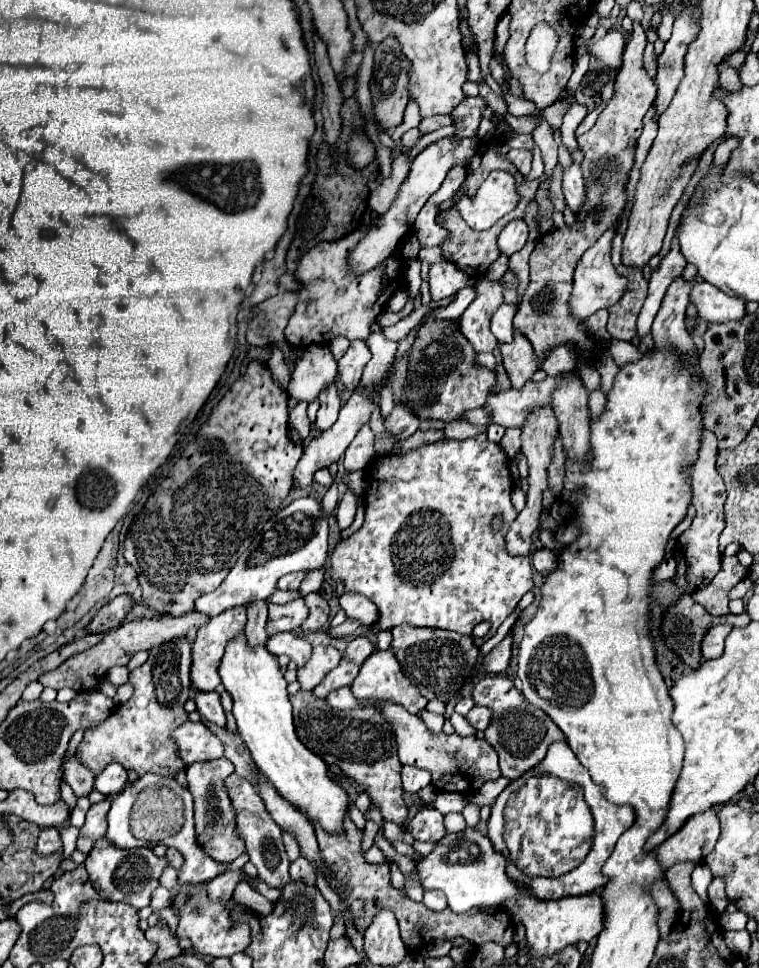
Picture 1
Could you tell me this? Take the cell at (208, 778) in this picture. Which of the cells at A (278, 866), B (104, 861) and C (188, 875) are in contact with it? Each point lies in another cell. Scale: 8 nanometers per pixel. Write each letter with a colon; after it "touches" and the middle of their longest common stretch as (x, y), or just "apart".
A: touches (234, 811)
B: apart
C: touches (195, 834)

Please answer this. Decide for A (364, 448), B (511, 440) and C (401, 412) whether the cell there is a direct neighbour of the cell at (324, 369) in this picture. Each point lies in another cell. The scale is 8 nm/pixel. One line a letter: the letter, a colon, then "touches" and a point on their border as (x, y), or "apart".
A: apart
B: apart
C: apart

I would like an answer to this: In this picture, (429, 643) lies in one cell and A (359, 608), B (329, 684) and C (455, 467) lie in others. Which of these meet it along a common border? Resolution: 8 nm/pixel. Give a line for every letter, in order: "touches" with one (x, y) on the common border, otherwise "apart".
A: apart
B: apart
C: touches (438, 628)

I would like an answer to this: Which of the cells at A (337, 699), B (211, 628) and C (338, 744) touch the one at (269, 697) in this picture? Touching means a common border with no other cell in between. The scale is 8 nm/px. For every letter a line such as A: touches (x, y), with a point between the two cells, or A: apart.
A: apart
B: touches (223, 654)
C: touches (298, 737)

